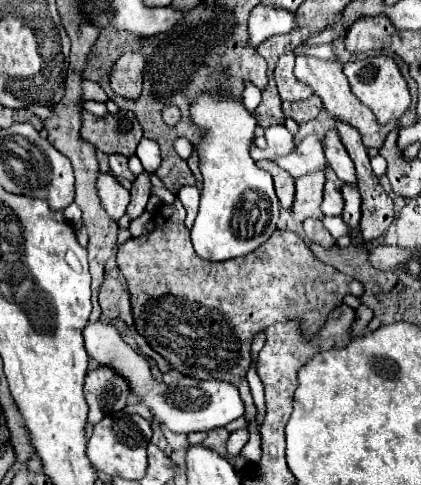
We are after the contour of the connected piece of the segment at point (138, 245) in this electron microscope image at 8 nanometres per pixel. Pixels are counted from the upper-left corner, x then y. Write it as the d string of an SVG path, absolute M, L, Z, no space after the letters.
M176 198L174 204L162 204L154 214L154 230L132 238L118 246L116 262L126 276L132 316L140 336L146 338L152 350L156 350L164 360L168 360L178 372L198 378L198 380L220 380L236 384L240 396L246 404L246 420L250 422L256 408L252 402L250 386L246 382L246 372L250 368L250 342L256 332L264 332L270 324L276 322L298 322L300 332L312 338L328 322L328 316L336 306L342 304L346 294L362 296L364 288L358 280L334 270L332 266L320 262L308 244L294 232L276 230L260 248L248 256L234 260L210 264L196 256L190 232L184 226L186 210Z

